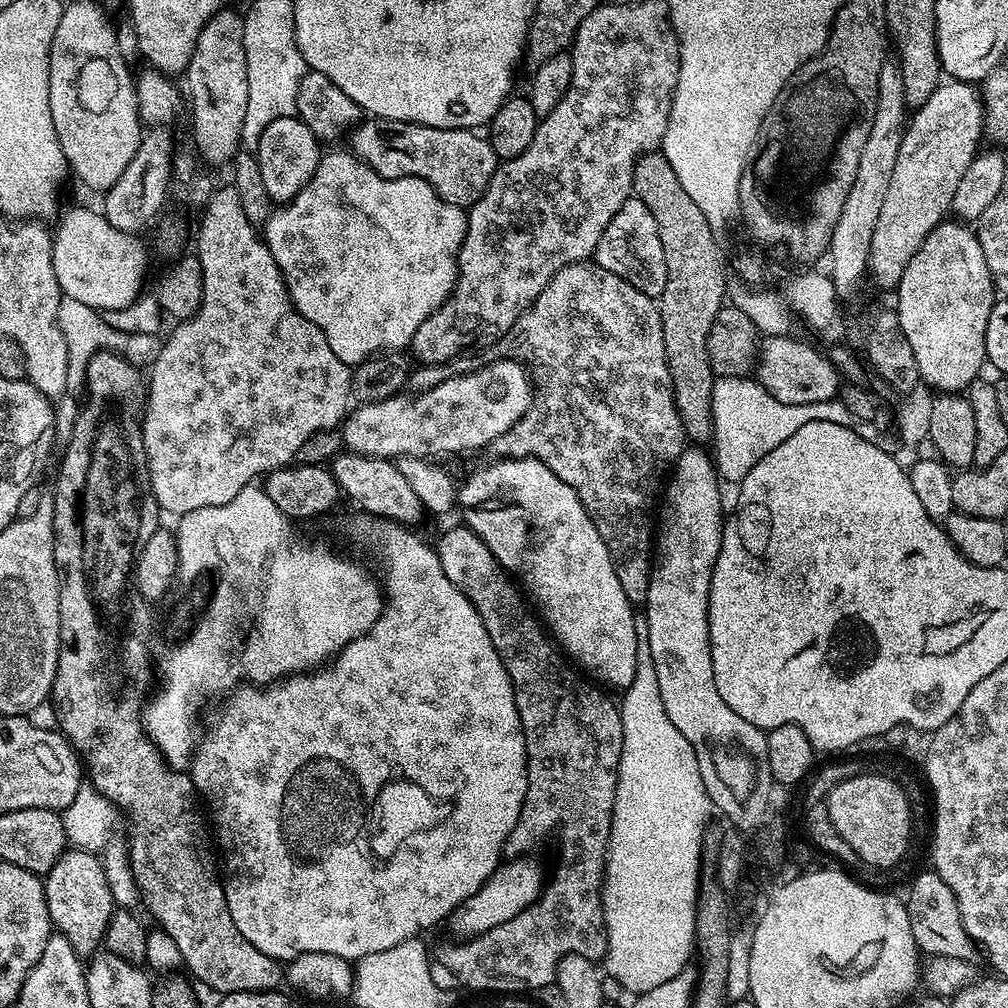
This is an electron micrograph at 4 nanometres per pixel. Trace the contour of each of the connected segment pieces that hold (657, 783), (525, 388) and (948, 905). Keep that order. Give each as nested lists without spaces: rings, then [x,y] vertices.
[[[637,615],[634,622],[634,630],[638,638],[638,662],[634,670],[634,682],[623,689],[624,701],[619,701],[620,717],[624,727],[622,738],[622,762],[618,770],[618,786],[614,798],[614,810],[612,811],[612,829],[608,839],[608,861],[604,864],[604,921],[608,930],[608,950],[606,953],[606,965],[608,964],[607,975],[617,980],[626,991],[631,994],[639,994],[654,990],[654,986],[662,986],[662,982],[670,982],[670,978],[677,976],[679,972],[693,959],[694,945],[696,942],[696,899],[700,889],[700,851],[704,841],[704,832],[707,830],[710,817],[710,801],[706,794],[706,786],[702,786],[702,774],[698,774],[698,758],[682,738],[678,726],[670,722],[666,710],[662,706],[662,694],[658,694],[658,670],[654,670],[654,657],[650,655],[650,634],[646,626],[646,618]]]
[[[493,360],[485,363],[483,368],[467,372],[464,376],[452,376],[449,380],[438,382],[438,386],[428,388],[424,392],[415,394],[401,394],[391,396],[388,400],[379,400],[378,402],[370,402],[369,404],[361,403],[360,408],[353,407],[349,411],[346,419],[342,424],[342,433],[344,432],[343,447],[349,452],[356,452],[360,456],[377,456],[383,460],[392,460],[402,456],[423,456],[425,458],[444,458],[440,456],[452,456],[455,452],[472,452],[475,448],[484,448],[495,445],[496,440],[502,434],[506,434],[506,430],[510,430],[510,426],[514,426],[514,422],[521,420],[530,410],[532,405],[532,397],[534,395],[534,385],[531,375],[524,365],[519,364],[516,360]]]
[[[934,870],[920,872],[912,880],[912,889],[906,895],[906,907],[910,918],[910,930],[914,930],[914,942],[921,953],[929,957],[945,956],[946,958],[962,958],[975,961],[978,956],[978,945],[966,934],[966,926],[962,926],[962,914],[958,914],[958,898],[954,898],[954,890],[942,882],[942,878]]]

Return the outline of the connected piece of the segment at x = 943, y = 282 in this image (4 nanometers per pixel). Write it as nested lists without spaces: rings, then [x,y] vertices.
[[[945,219],[918,246],[918,254],[910,258],[910,266],[906,266],[894,295],[894,310],[902,322],[902,334],[906,334],[906,342],[914,350],[921,381],[944,394],[963,393],[986,368],[986,322],[990,322],[990,310],[998,299],[990,266],[986,266],[986,254],[982,254],[975,231],[967,223]]]

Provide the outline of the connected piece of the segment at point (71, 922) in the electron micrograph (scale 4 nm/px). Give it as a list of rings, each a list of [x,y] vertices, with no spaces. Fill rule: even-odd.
[[[67,849],[44,878],[44,893],[53,929],[66,937],[81,957],[91,957],[103,945],[104,931],[116,909],[103,861],[93,851]]]

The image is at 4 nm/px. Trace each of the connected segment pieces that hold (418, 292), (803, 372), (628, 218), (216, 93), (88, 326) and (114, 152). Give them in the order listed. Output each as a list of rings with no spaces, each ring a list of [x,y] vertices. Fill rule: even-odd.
[[[345,150],[345,152],[325,151],[321,155],[318,170],[314,170],[308,185],[287,204],[281,204],[273,211],[262,226],[262,235],[270,254],[274,254],[274,262],[278,262],[280,273],[284,275],[284,280],[288,284],[292,305],[307,320],[314,322],[314,326],[318,326],[322,334],[326,334],[326,342],[330,342],[330,350],[334,350],[334,354],[338,354],[338,358],[342,358],[344,364],[355,366],[377,354],[407,349],[414,338],[414,330],[418,330],[418,326],[422,326],[422,322],[426,322],[426,318],[430,318],[434,310],[438,310],[445,304],[456,288],[456,277],[460,275],[460,267],[456,260],[460,256],[460,247],[466,238],[467,229],[467,211],[446,202],[422,178],[407,176],[387,180],[379,176],[370,165],[357,160],[351,151]]]
[[[791,334],[770,336],[763,341],[762,359],[755,369],[755,379],[779,402],[790,406],[837,399],[842,391],[840,371],[828,361],[823,351],[819,352],[814,345],[795,338],[796,336]]]
[[[630,198],[610,218],[610,226],[602,234],[594,253],[595,263],[610,270],[610,274],[618,274],[630,286],[642,290],[647,296],[659,298],[666,286],[666,262],[662,254],[662,242],[658,238],[658,226],[654,222],[654,214],[646,210],[646,206],[638,199]]]
[[[225,10],[212,16],[202,30],[196,50],[188,64],[186,79],[192,95],[194,116],[198,124],[196,144],[212,164],[227,165],[235,157],[242,141],[242,122],[246,102],[250,102],[250,82],[246,78],[244,17],[240,12]]]
[[[64,296],[60,301],[58,318],[62,334],[66,338],[68,350],[68,386],[69,389],[83,389],[86,381],[84,375],[88,369],[90,358],[99,352],[117,352],[125,356],[129,362],[137,366],[151,366],[158,358],[162,343],[159,335],[124,333],[122,330],[112,329],[108,322],[97,309],[86,306],[86,302],[78,302],[74,298]]]
[[[58,28],[50,50],[50,116],[54,118],[54,130],[58,134],[58,142],[62,146],[62,154],[66,158],[72,174],[76,174],[88,188],[97,194],[107,192],[140,146],[142,139],[142,119],[140,106],[136,102],[136,92],[128,92],[128,84],[132,80],[124,80],[124,76],[96,76],[96,72],[72,72],[72,44],[64,44],[64,28]]]

